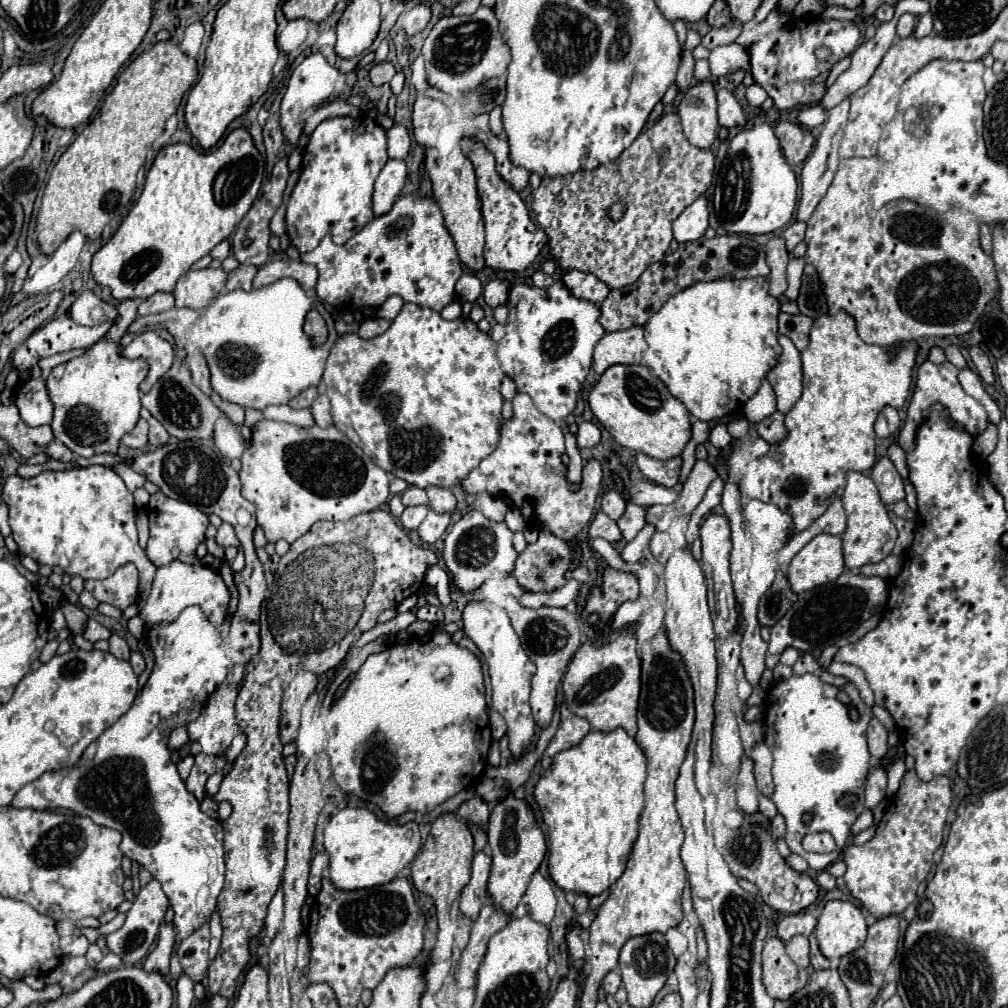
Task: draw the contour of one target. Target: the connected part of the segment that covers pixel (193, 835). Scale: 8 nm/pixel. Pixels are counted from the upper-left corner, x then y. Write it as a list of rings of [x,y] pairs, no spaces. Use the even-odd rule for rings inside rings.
[[[198,606],[186,608],[170,624],[153,626],[149,636],[149,641],[151,639],[156,644],[150,646],[154,651],[154,668],[146,686],[136,696],[132,708],[84,750],[78,764],[62,770],[44,772],[40,778],[16,792],[12,806],[32,810],[68,808],[82,816],[88,816],[96,824],[118,830],[122,834],[122,854],[144,866],[162,884],[170,906],[174,908],[174,926],[178,930],[178,940],[184,940],[190,932],[208,922],[210,914],[214,912],[216,898],[224,886],[224,848],[220,822],[208,818],[200,810],[198,800],[186,788],[176,770],[176,764],[170,760],[168,736],[176,726],[186,726],[200,714],[200,708],[206,704],[208,696],[226,680],[232,662],[226,656],[218,628]]]

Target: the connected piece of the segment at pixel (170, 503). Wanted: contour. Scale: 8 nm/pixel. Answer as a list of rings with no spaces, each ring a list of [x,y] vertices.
[[[156,492],[150,500],[148,508],[150,518],[150,538],[146,546],[146,554],[154,566],[164,566],[172,560],[180,560],[192,564],[196,560],[196,548],[204,542],[204,532],[208,528],[208,516],[200,512],[196,506],[172,500],[162,492]]]

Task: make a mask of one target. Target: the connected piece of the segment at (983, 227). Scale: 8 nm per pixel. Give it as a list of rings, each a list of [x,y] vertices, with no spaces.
[[[980,224],[980,244],[982,244],[982,250],[986,254],[992,252],[992,234],[990,234],[990,226],[988,224]]]

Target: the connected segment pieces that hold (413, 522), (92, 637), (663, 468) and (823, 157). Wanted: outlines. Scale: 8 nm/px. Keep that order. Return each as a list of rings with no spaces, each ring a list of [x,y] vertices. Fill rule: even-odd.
[[[426,506],[406,508],[406,510],[402,512],[402,516],[400,516],[400,522],[402,522],[402,526],[404,526],[406,530],[416,530],[416,528],[422,524],[422,520],[426,518],[426,512],[428,512]]]
[[[88,620],[88,628],[86,628],[86,632],[82,634],[86,640],[90,640],[90,642],[98,642],[98,640],[108,640],[108,636],[110,636],[110,630],[108,628],[104,628],[102,624],[98,624],[96,620]]]
[[[636,452],[634,460],[636,460],[640,472],[650,482],[666,486],[666,488],[674,488],[678,484],[678,474],[680,474],[680,464],[682,464],[682,460],[678,456],[670,458],[670,460],[656,460],[642,452]]]
[[[844,100],[838,106],[834,106],[832,110],[828,110],[828,118],[824,122],[824,130],[820,132],[820,136],[818,136],[810,156],[804,160],[804,166],[802,166],[802,172],[800,172],[800,204],[798,204],[798,212],[796,212],[798,220],[806,222],[812,216],[814,208],[818,206],[818,202],[826,194],[828,186],[832,184],[832,178],[834,178],[838,162],[840,162],[840,158],[838,158],[838,144],[840,144],[844,126],[848,122],[848,108],[850,108],[850,102]]]

